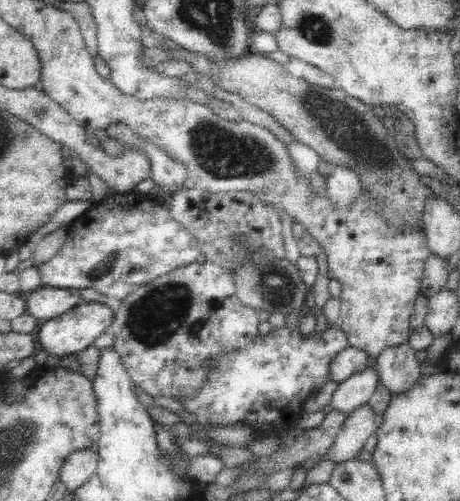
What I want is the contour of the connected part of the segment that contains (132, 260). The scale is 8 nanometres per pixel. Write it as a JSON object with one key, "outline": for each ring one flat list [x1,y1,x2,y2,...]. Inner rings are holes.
{"outline":[[138,191,114,193,94,201,91,208,68,225,68,236,58,253,50,261,42,263,40,287,70,288,80,290,94,287,102,295,114,296,121,301,139,285,175,270,177,267,196,262,200,255,200,245,182,225,179,225,170,209,162,201,148,197]]}

